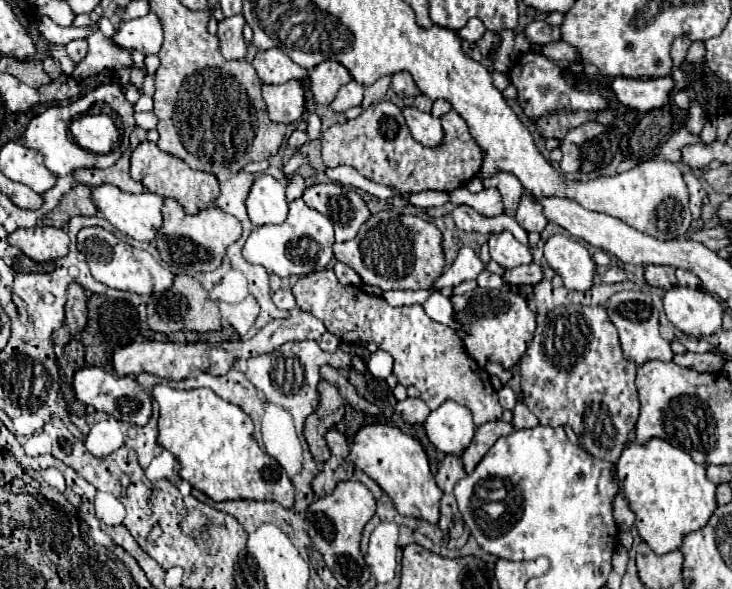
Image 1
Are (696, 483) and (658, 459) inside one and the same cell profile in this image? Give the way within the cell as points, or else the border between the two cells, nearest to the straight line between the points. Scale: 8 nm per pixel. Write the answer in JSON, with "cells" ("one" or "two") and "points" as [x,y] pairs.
{"cells":"one","points":[[673,480]]}

